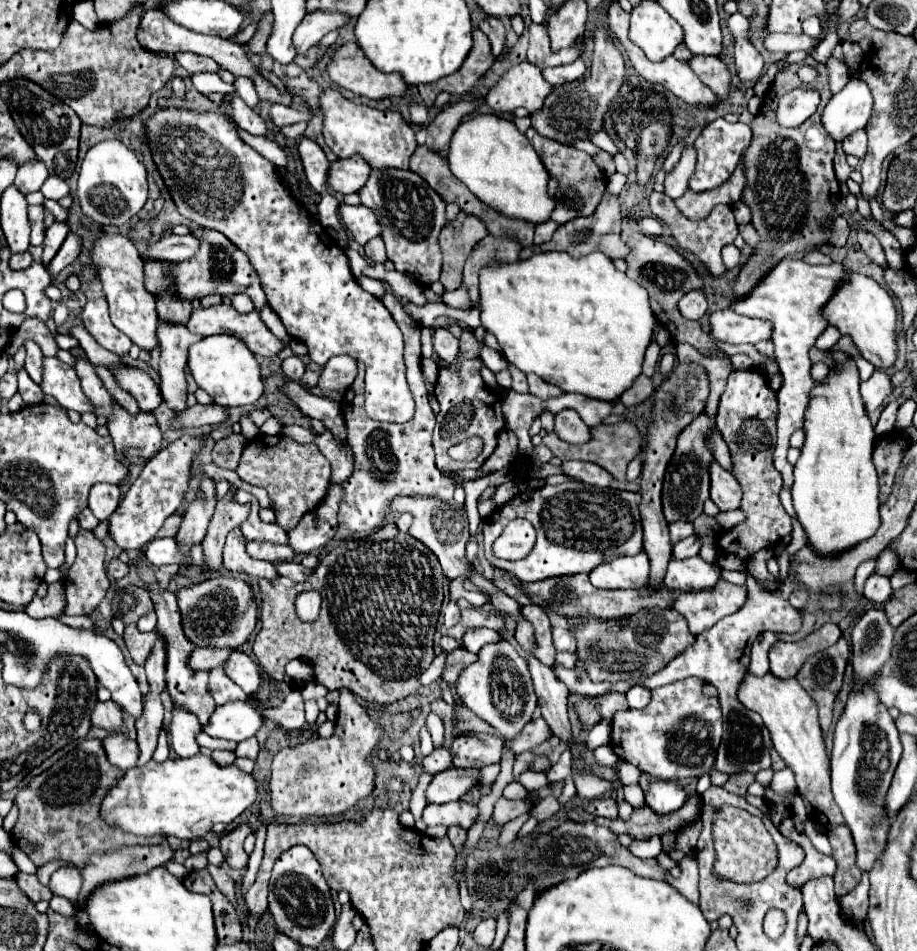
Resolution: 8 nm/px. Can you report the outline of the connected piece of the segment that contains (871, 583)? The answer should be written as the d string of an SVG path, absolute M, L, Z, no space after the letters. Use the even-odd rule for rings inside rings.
M872 574L866 584L864 584L864 596L872 602L884 604L890 596L892 596L892 588L890 588L890 578L882 576L882 574Z

